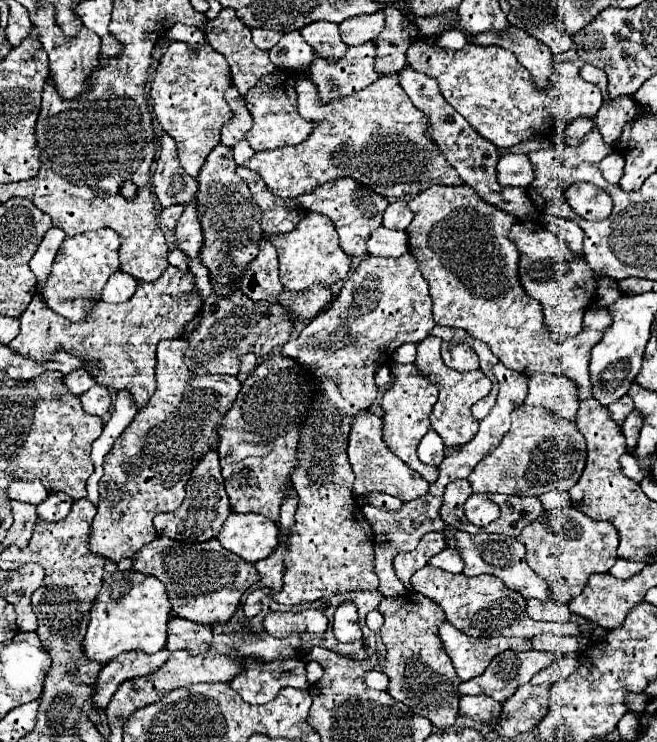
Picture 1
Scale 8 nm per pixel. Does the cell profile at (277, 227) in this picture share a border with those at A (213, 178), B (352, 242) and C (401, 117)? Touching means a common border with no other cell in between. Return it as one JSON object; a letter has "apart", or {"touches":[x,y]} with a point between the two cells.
{"A":{"touches":[252,198]},"B":{"touches":[300,205]},"C":{"touches":[265,184]}}

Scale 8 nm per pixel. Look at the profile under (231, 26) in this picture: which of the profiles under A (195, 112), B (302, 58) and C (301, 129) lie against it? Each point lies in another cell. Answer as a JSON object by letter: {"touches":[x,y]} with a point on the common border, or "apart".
{"A":{"touches":[224,58]},"B":{"touches":[272,61]},"C":{"touches":[260,80]}}

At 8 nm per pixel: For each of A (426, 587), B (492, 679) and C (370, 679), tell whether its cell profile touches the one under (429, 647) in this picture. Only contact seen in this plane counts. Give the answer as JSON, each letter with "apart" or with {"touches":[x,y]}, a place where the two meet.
{"A":{"touches":[432,600]},"B":{"touches":[458,689]},"C":{"touches":[387,679]}}

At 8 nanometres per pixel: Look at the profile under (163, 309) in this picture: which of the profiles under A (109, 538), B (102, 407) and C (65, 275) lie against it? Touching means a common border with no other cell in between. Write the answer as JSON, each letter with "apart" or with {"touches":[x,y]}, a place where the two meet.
{"A":{"touches":[155,368]},"B":{"touches":[102,385]},"C":{"touches":[65,316]}}

